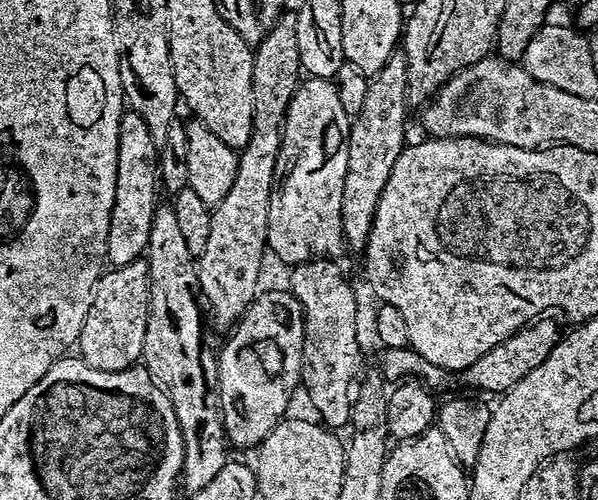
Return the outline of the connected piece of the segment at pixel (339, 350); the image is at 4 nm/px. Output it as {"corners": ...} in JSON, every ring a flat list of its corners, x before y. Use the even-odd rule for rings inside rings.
{"corners":[[331,258,312,259,309,263,298,263,291,268,287,286,292,295,302,305,304,310,304,352,302,353,302,369,300,378,303,390,308,390,308,399,312,407,321,415,329,428,339,429,350,419,350,391,348,395,348,381,353,375,356,365,360,361,360,343,356,340,358,328,355,317,355,286,348,285,340,267]]}

